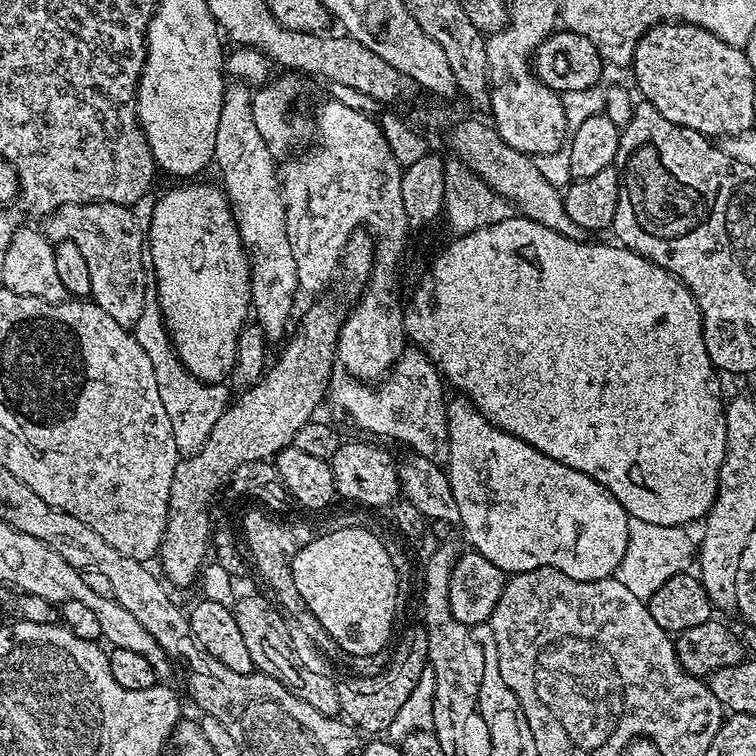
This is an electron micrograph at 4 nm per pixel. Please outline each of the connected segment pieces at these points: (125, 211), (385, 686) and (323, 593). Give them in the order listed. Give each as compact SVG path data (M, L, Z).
M67 204L43 217L42 231L49 240L69 240L82 250L90 265L91 303L102 306L118 326L132 330L144 308L146 232L127 204Z
M417 622L401 638L400 645L397 646L392 660L396 664L390 665L385 672L380 672L377 676L372 676L373 674L352 674L349 675L352 676L349 680L341 679L336 685L340 699L340 712L361 733L387 733L391 723L394 722L395 715L398 714L398 710L402 709L406 698L410 696L414 686L417 686L418 680L422 678L425 668L428 667L428 629L423 623Z
M336 528L333 532L313 535L312 541L302 550L296 552L292 563L294 570L294 586L298 586L298 594L302 594L302 602L322 622L326 634L342 646L350 654L379 657L378 654L388 644L392 636L392 623L396 620L396 599L402 596L398 586L398 574L394 570L394 562L390 562L390 554L386 554L386 546L379 535L375 536L368 528Z

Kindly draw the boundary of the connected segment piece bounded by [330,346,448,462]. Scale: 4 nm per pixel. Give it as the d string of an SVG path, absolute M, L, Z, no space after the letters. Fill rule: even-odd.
M415 346L405 347L391 371L375 386L356 380L347 374L333 375L330 381L330 400L337 404L358 427L373 432L376 436L389 436L400 444L409 444L417 456L428 460L443 461L448 455L448 406L444 396L445 381L431 358Z

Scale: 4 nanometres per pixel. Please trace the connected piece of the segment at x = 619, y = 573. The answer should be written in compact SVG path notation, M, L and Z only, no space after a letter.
M631 517L628 521L628 542L622 562L616 568L614 578L636 598L647 601L666 579L687 571L696 556L695 539L683 525L643 522Z

